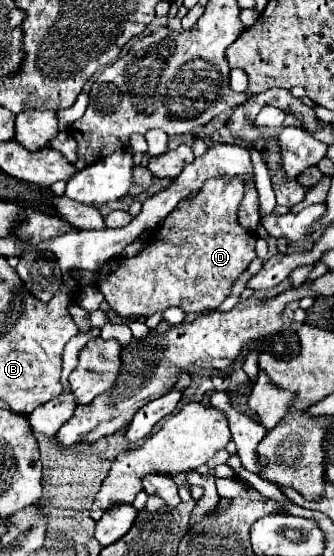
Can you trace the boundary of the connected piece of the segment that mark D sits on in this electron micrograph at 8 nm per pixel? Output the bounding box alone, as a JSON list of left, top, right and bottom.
[99,178,255,318]

